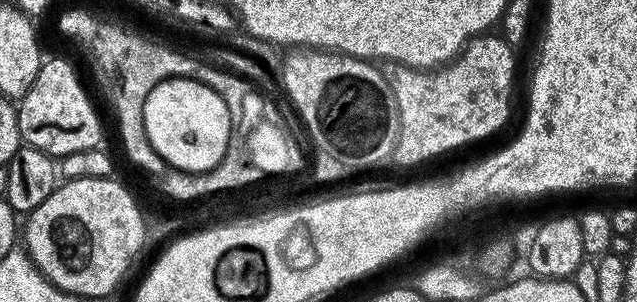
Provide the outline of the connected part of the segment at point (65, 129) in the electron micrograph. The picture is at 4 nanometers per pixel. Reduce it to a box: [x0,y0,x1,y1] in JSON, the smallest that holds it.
[17,58,102,159]

